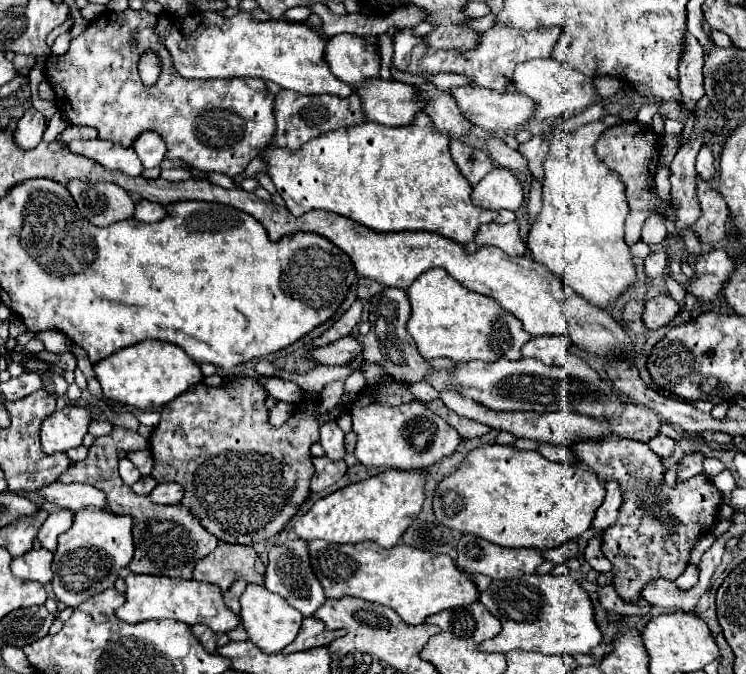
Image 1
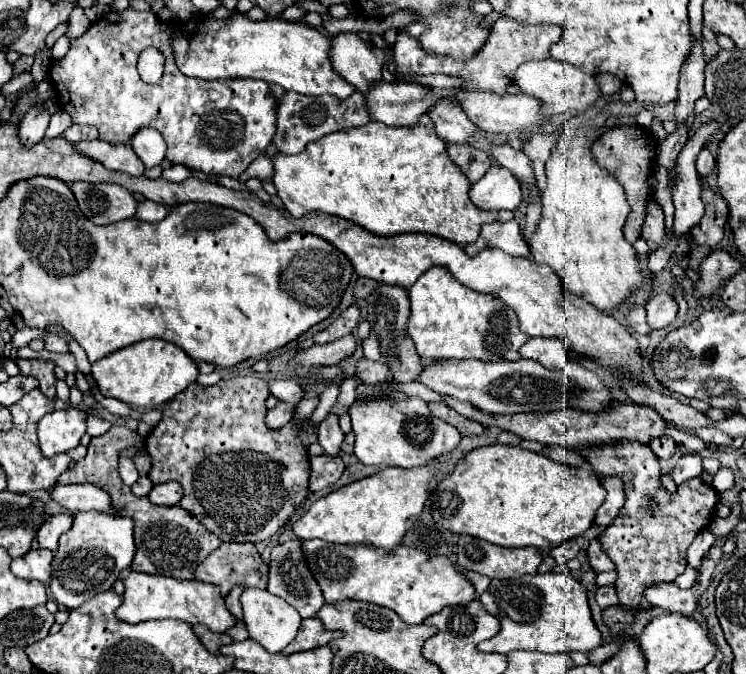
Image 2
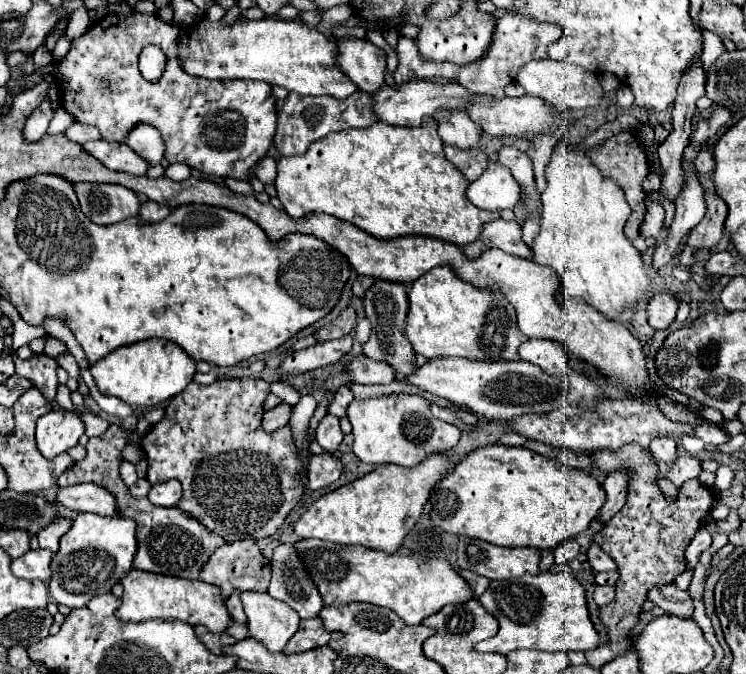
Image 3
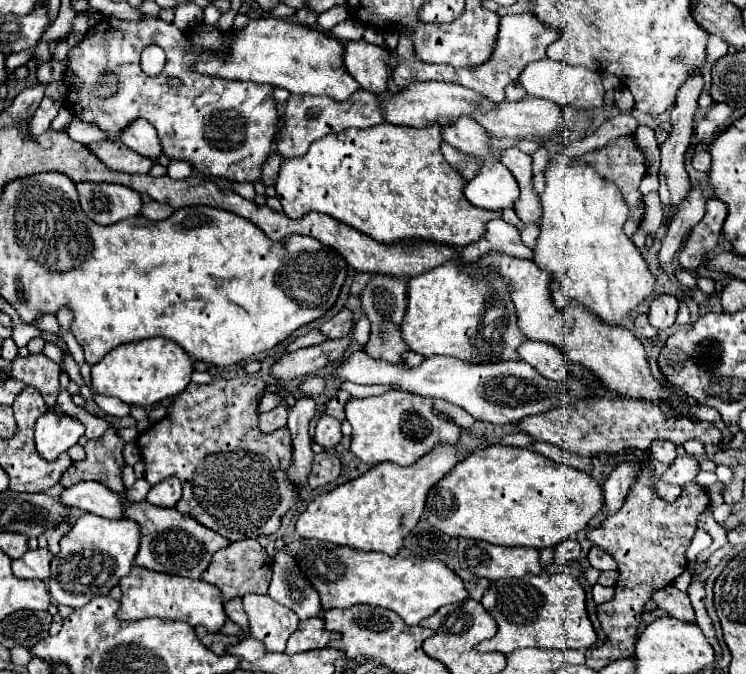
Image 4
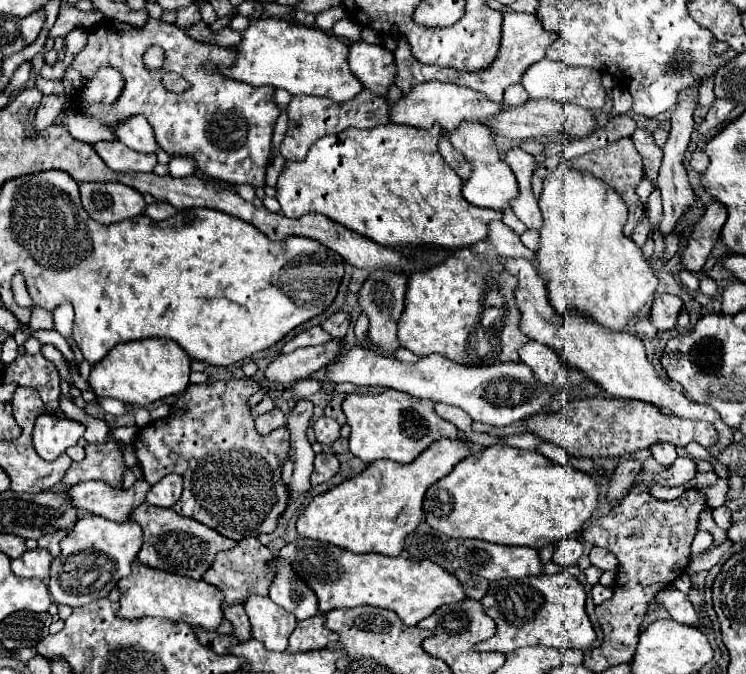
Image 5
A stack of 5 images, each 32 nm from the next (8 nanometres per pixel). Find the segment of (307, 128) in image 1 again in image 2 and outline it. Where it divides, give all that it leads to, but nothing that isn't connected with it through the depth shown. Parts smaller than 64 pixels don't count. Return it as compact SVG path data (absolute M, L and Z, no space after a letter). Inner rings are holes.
M356 90L346 100L328 96L328 94L326 96L300 96L296 92L286 92L286 96L280 100L276 116L278 116L278 128L272 142L282 154L300 154L306 148L306 144L314 142L316 138L322 138L324 134L344 130L344 128L354 128L354 126L366 126L372 122L366 96L360 90Z

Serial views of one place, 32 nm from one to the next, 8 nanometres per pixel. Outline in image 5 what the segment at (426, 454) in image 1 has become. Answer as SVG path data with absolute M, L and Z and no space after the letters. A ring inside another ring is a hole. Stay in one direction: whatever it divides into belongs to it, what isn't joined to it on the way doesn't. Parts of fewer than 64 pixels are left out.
M384 390L380 394L346 394L342 410L346 414L346 422L352 428L350 452L366 464L380 458L408 464L434 440L442 436L458 438L458 428L442 420L430 400L418 400L398 390Z

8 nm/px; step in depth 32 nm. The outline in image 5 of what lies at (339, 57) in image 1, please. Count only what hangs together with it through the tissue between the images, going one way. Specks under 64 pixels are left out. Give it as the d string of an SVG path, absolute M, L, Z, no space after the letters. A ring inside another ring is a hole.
M354 42L350 44L348 64L356 78L374 94L386 96L390 86L396 82L396 62L394 54L378 44Z

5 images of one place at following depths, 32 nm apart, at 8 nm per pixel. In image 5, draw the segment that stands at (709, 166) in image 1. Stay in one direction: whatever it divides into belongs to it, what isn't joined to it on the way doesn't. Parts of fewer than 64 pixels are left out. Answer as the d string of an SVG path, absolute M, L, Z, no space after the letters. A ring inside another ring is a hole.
M699 143L697 149L692 152L689 164L696 172L702 172L706 166L708 166L708 156L702 152L704 143Z

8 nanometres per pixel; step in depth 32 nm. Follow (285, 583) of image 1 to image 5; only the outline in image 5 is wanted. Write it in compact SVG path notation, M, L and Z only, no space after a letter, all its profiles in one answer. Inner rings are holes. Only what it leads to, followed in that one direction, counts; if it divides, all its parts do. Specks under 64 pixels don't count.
M278 560L278 574L270 586L270 598L292 612L296 620L306 620L318 614L318 600L314 592L288 568L288 564Z

